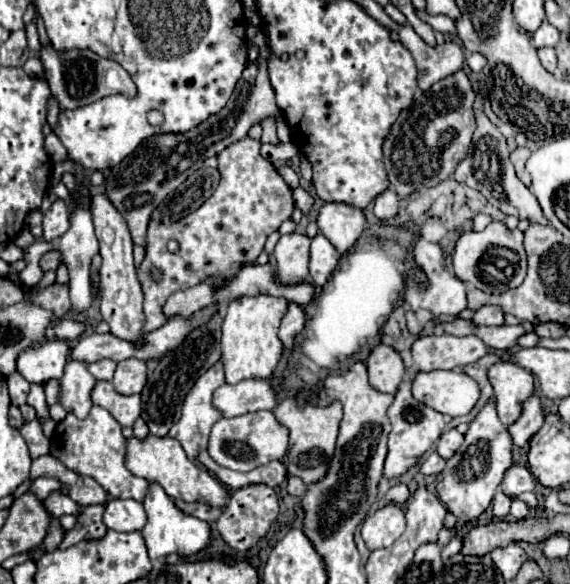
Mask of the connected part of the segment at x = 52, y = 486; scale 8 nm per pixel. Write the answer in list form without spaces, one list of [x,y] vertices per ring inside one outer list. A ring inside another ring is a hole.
[[[37,478],[37,480],[31,482],[29,492],[33,492],[41,502],[45,502],[51,492],[67,494],[67,486],[63,482],[59,482],[57,478]]]

